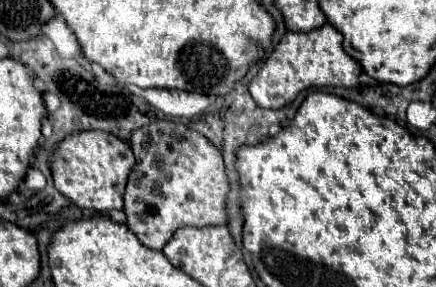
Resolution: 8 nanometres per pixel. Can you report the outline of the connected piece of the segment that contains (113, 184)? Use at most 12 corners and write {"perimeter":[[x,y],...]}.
{"perimeter":[[70,134],[50,160],[54,186],[78,208],[124,210],[128,142]]}

